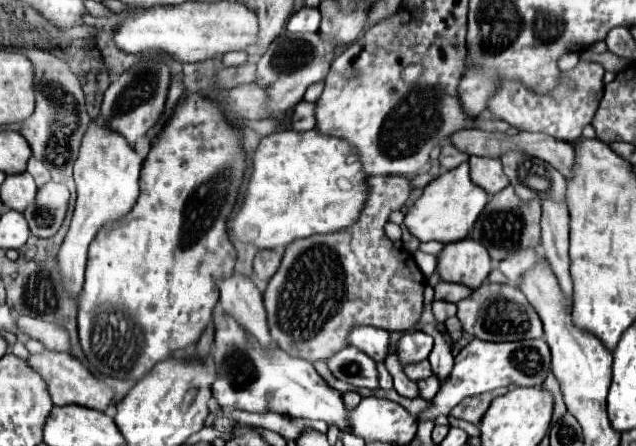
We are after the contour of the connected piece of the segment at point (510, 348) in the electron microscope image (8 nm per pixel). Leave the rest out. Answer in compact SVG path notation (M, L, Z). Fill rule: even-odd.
M471 340L457 356L455 368L449 380L441 386L437 396L433 398L433 406L425 410L419 420L435 420L439 414L449 414L463 398L477 396L501 386L517 384L517 386L541 386L551 364L551 352L545 340L521 340L521 342L485 342ZM515 354L515 362L513 362Z

